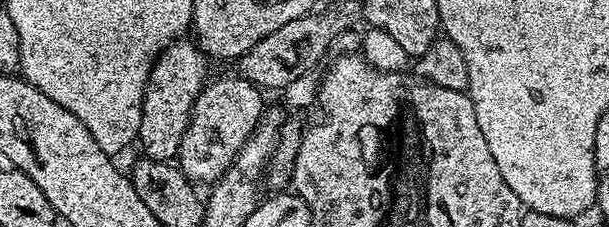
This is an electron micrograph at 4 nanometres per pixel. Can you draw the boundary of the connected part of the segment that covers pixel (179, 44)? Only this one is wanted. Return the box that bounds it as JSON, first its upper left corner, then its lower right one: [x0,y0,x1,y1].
[137,40,208,162]

